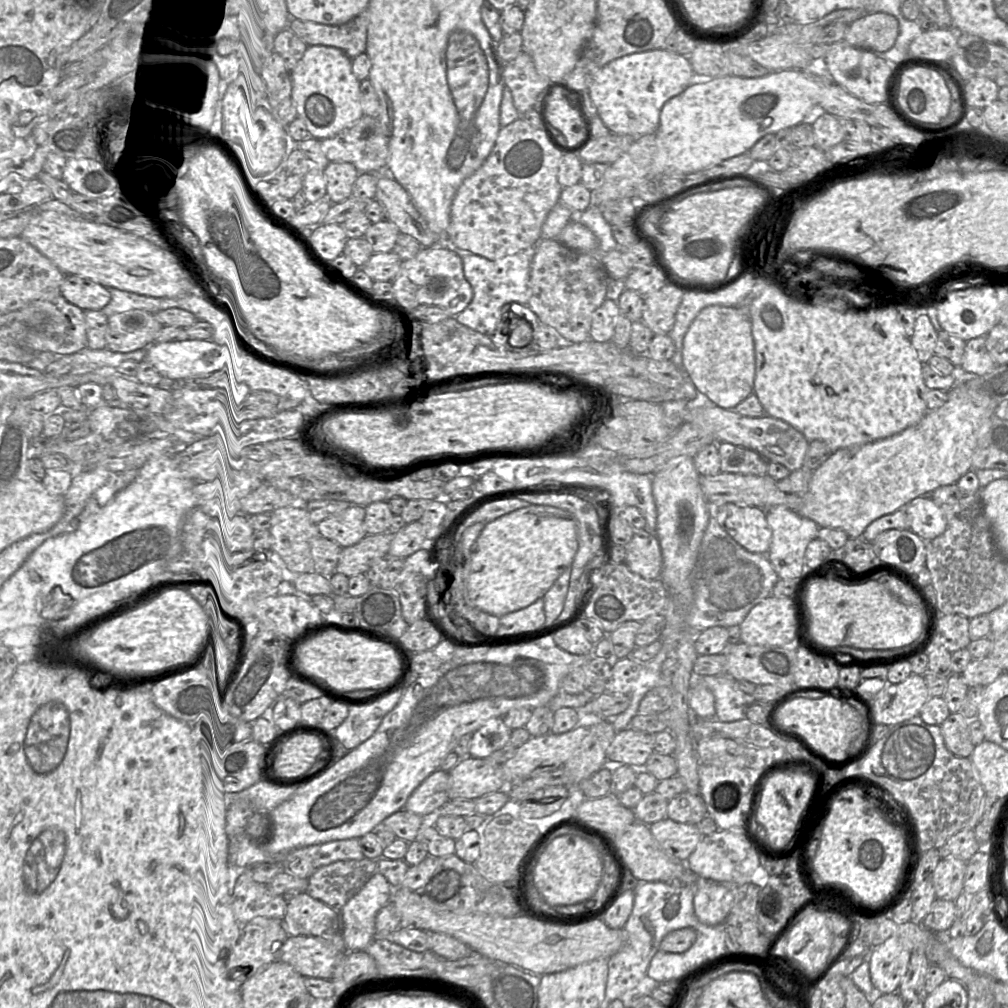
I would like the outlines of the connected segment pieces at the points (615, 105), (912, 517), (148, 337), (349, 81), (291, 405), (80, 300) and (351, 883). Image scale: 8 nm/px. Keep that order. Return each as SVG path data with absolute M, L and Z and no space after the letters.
M657 48L628 54L604 65L592 77L589 96L611 133L641 137L657 130L664 104L691 85L694 75L688 56Z
M921 496L912 500L905 508L909 517L909 529L925 541L930 541L947 528L947 520L943 509L931 496Z
M145 310L114 313L108 317L107 349L118 353L145 350L156 342L162 327L154 315Z
M324 45L308 46L290 74L290 101L312 138L330 138L352 126L364 115L361 82L353 73L351 58L341 49Z
M251 391L246 399L236 408L235 420L242 422L257 418L270 418L280 412L294 409L304 400L294 400L269 391Z
M77 275L65 276L60 294L84 311L101 311L111 300L107 287Z
M376 860L337 861L318 868L309 878L306 892L337 912L377 873Z

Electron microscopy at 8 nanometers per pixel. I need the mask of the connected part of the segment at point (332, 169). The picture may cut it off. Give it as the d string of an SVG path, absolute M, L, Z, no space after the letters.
M329 162L325 166L327 200L332 204L342 202L352 195L353 185L360 172L351 163Z

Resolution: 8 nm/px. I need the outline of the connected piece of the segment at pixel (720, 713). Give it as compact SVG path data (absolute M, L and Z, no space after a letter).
M726 674L705 676L704 685L715 698L715 717L721 722L733 722L746 718L748 706L754 702L737 686L735 679Z

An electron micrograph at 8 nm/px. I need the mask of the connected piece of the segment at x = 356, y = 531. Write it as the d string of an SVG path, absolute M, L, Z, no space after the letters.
M350 505L341 513L319 522L317 529L322 537L346 548L357 544L368 535L364 518L365 507Z

